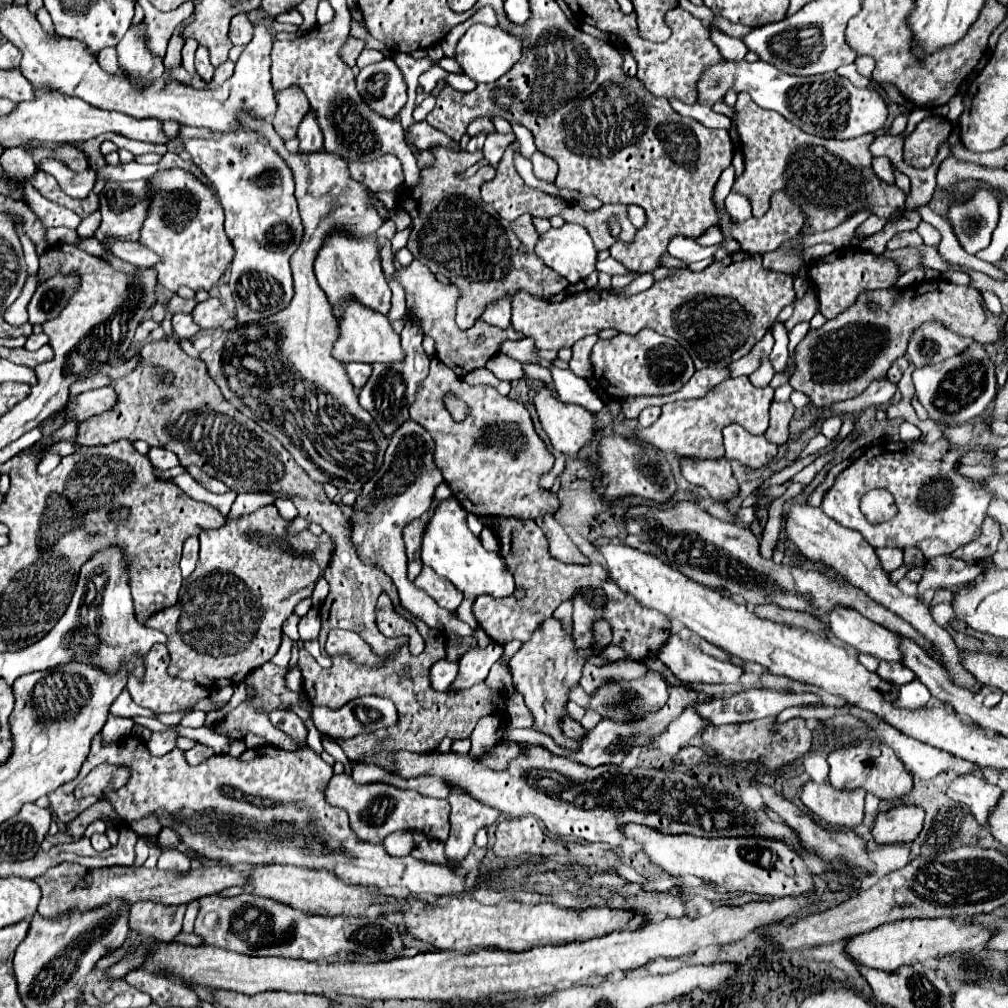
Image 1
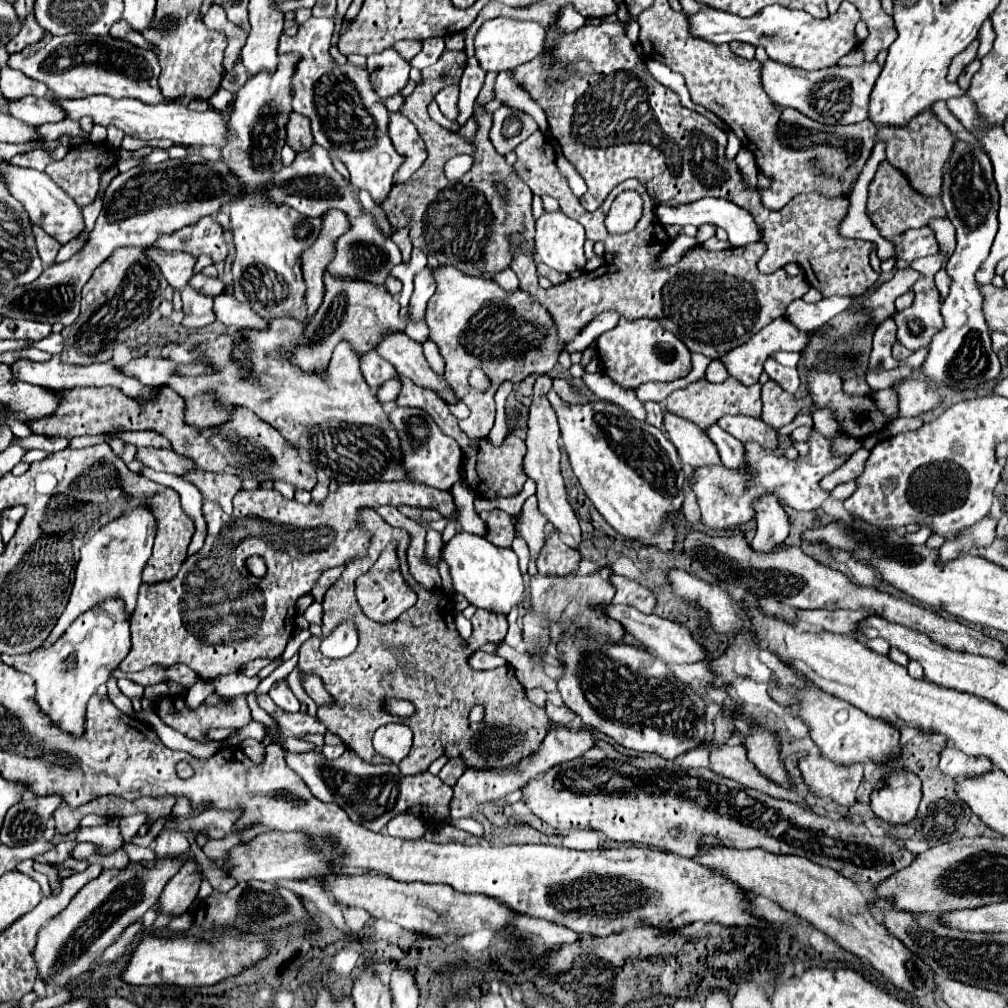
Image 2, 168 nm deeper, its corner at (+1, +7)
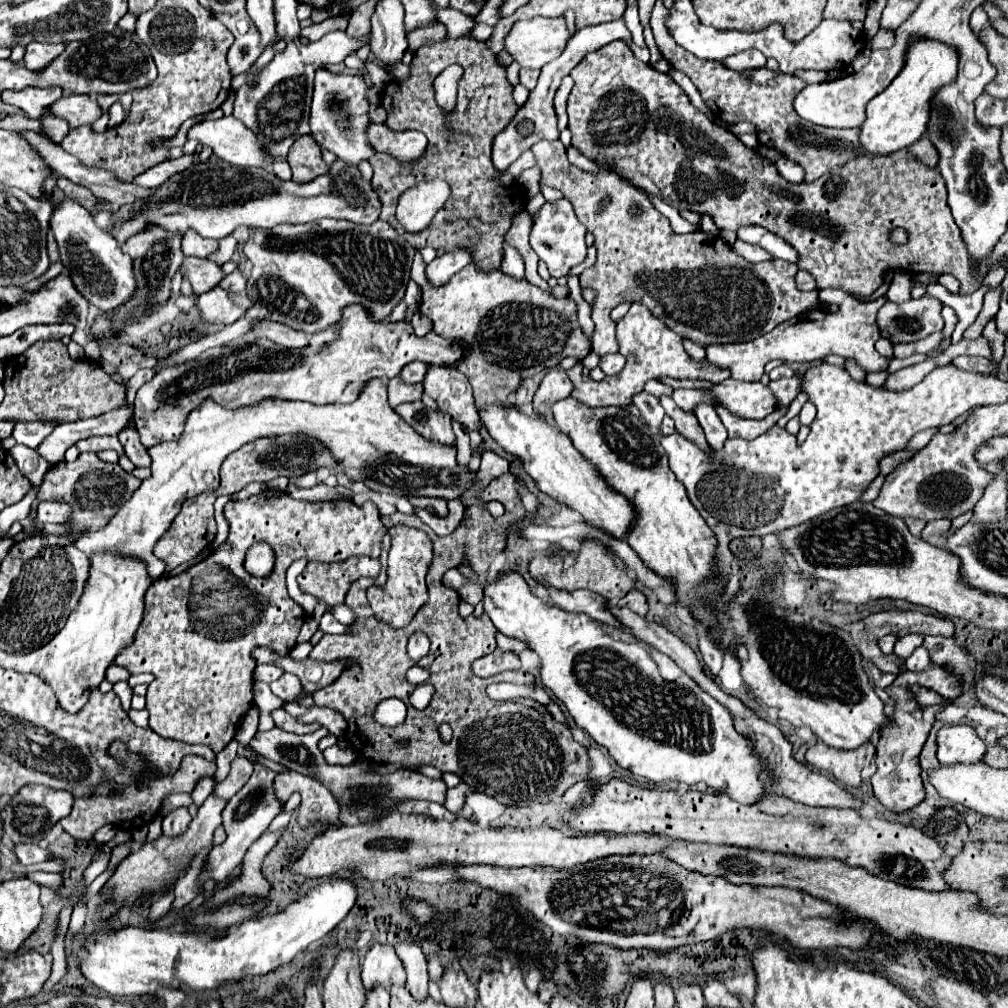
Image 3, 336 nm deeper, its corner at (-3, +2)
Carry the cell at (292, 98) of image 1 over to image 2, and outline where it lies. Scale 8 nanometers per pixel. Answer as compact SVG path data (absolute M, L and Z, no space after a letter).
M291 113L291 119L287 123L287 145L295 151L307 151L313 145L313 135L311 135L311 123L307 117L299 113Z

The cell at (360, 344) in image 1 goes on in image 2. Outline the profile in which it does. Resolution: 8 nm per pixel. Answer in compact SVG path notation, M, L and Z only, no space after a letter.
M389 335L387 341L383 339L383 343L379 343L377 353L383 359L391 361L399 375L409 377L419 387L435 391L445 403L453 405L459 401L449 381L429 367L423 355L423 347L407 335Z

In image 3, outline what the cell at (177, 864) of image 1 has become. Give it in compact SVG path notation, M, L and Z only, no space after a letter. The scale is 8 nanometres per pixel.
M177 808L163 818L163 834L179 836L189 828L189 822L191 822L191 816L187 814L187 808Z

